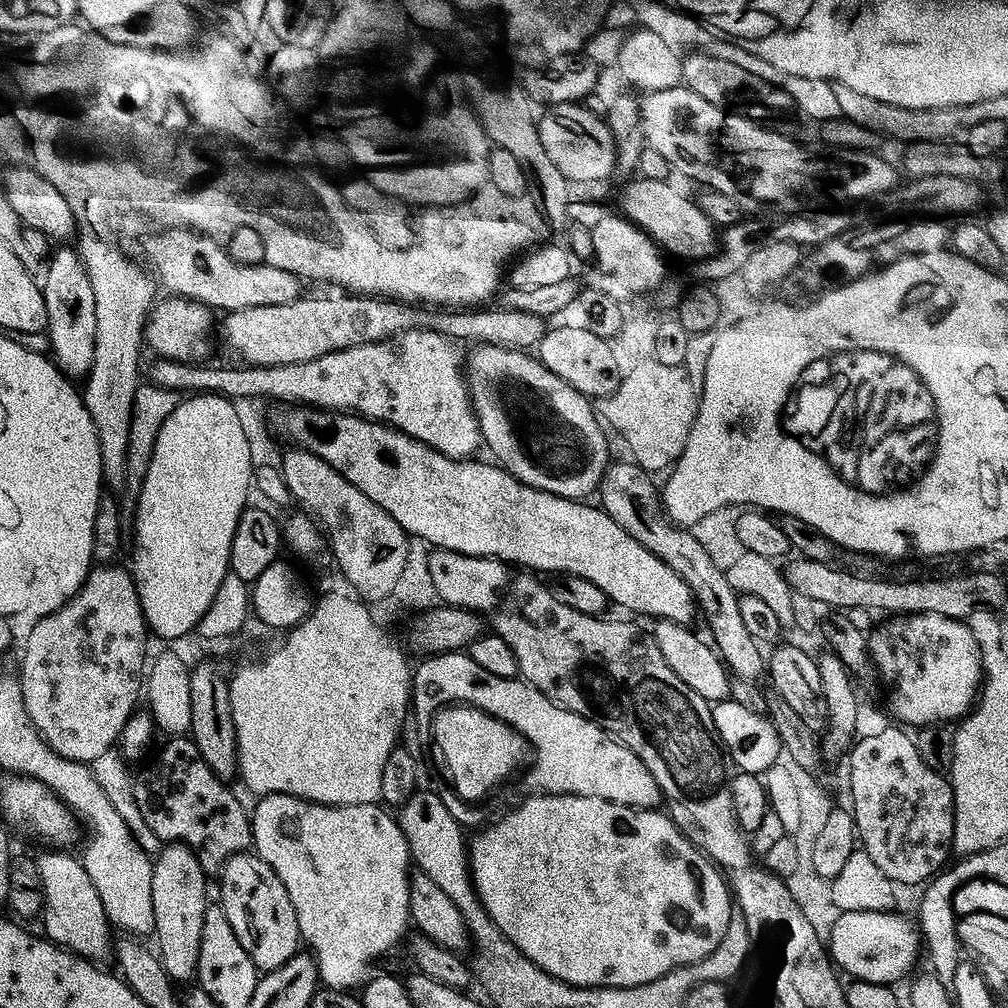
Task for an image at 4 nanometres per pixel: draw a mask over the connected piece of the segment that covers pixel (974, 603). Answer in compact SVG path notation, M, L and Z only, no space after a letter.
M795 558L788 565L783 565L782 571L784 578L797 597L802 598L805 596L808 600L813 600L816 604L825 604L828 608L834 608L833 610L850 610L848 608L873 608L876 612L888 612L884 614L891 614L892 616L902 616L905 613L915 614L917 612L929 612L930 614L938 614L939 616L949 616L952 620L964 620L971 617L977 610L996 610L996 607L1004 600L1004 584L999 580L997 573L992 570L984 570L988 572L972 572L969 576L948 576L945 580L908 580L903 584L900 580L875 580L872 576L858 576L854 572L843 572L840 566L833 566L824 562L814 562L813 560L805 560L803 558Z

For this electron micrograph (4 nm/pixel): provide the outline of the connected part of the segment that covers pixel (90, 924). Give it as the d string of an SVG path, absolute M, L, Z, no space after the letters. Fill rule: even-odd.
M66 850L46 851L50 852L35 857L43 896L43 935L83 960L104 962L112 948L114 932L106 918L106 910L102 910L102 900L94 890L94 882L90 882L90 874L86 874L83 863L77 857L75 860Z

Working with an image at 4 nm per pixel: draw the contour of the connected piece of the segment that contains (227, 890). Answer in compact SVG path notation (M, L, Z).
M251 851L240 852L224 861L218 873L220 879L219 907L223 908L238 942L250 954L257 969L269 972L282 966L292 956L297 955L302 941L298 930L298 918L294 906L274 870L266 861Z

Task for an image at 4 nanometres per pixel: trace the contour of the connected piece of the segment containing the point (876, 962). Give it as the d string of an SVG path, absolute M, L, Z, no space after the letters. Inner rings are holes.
M896 910L886 912L840 912L837 920L832 924L832 929L826 936L826 951L832 964L845 977L853 981L865 980L871 984L895 985L895 980L900 980L916 964L920 952L922 956L921 929L915 923L908 921L907 915Z

